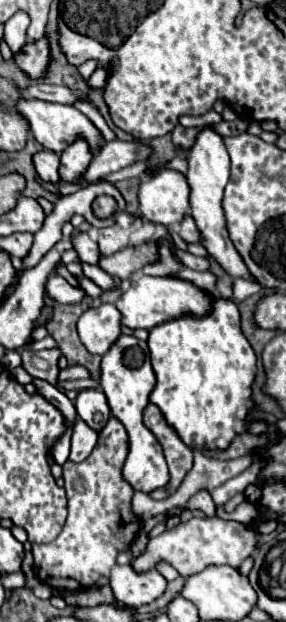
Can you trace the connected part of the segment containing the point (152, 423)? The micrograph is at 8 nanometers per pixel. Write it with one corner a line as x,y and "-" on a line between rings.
149,403
145,407
145,413
149,413
149,431
157,437
159,445
163,447
163,453
165,453
165,459
167,459
167,465
169,465
167,487
159,487
159,491
151,491
149,495
153,499
165,499
179,489
179,483
185,479
187,471
191,471
193,451
179,439
177,431
165,421
159,407

